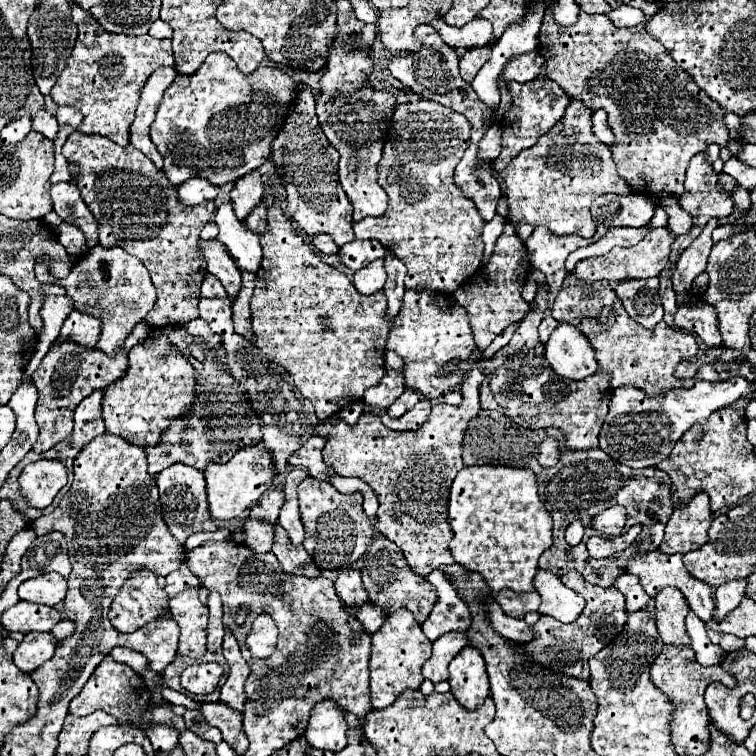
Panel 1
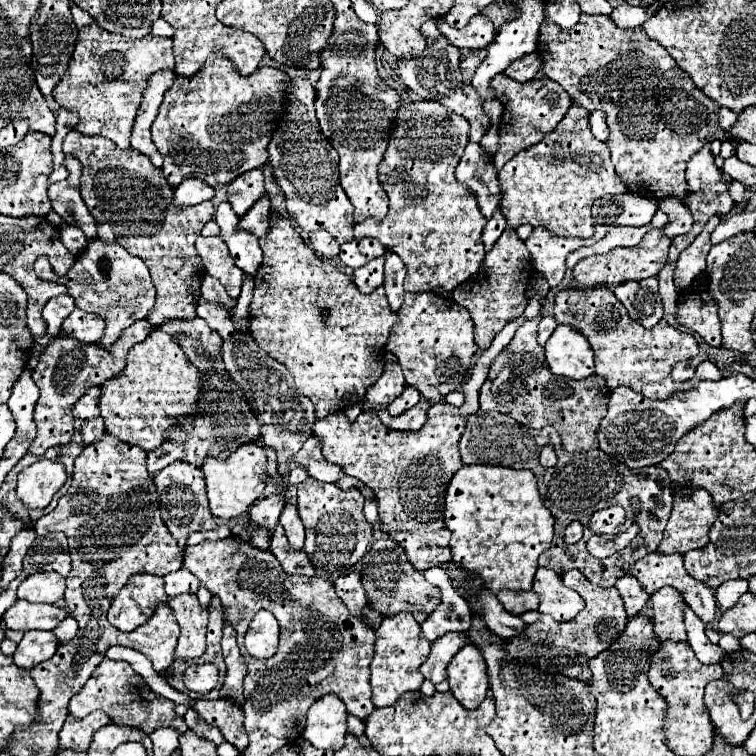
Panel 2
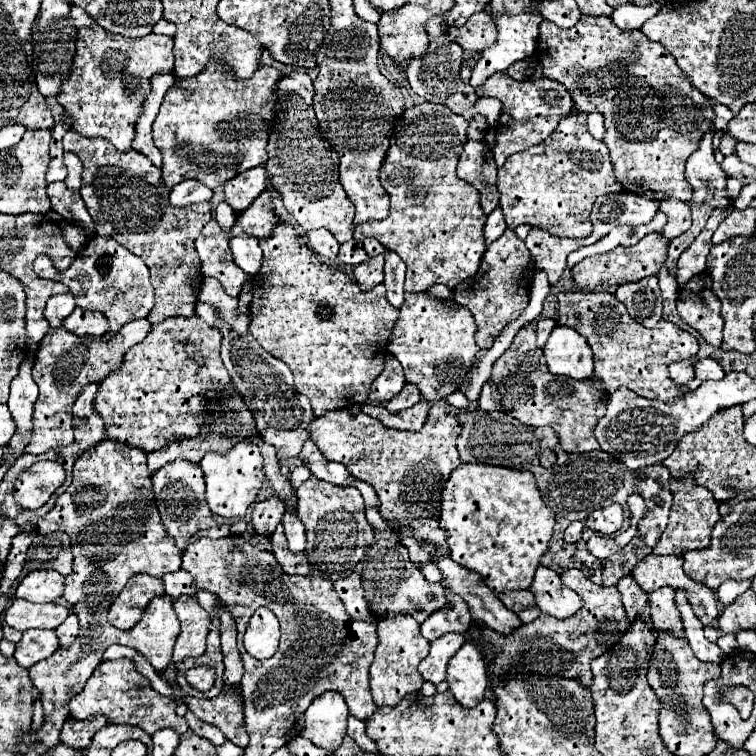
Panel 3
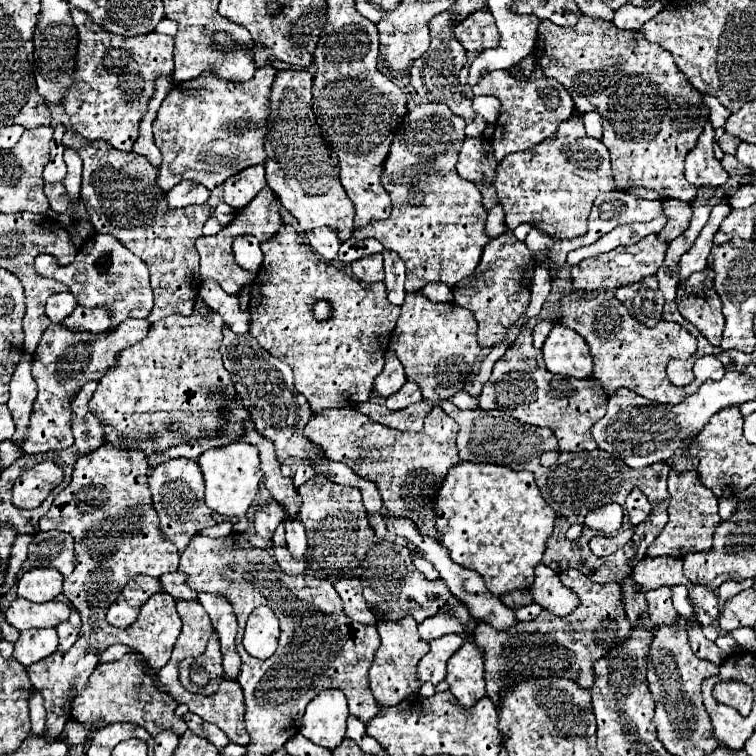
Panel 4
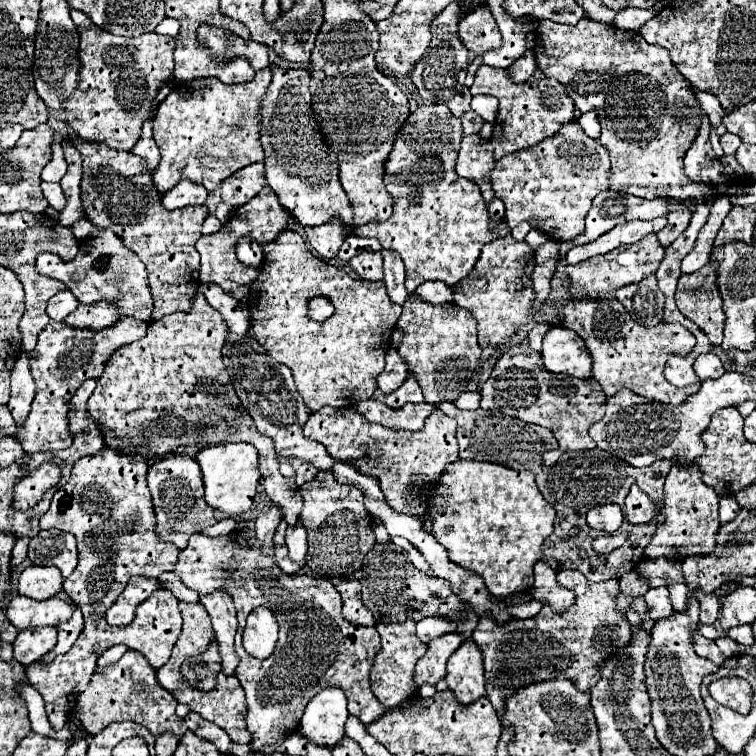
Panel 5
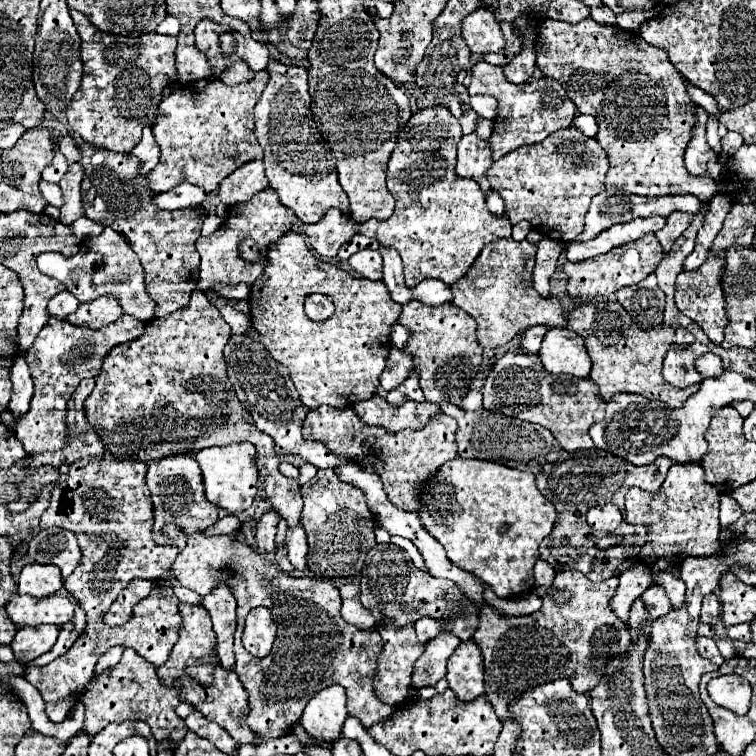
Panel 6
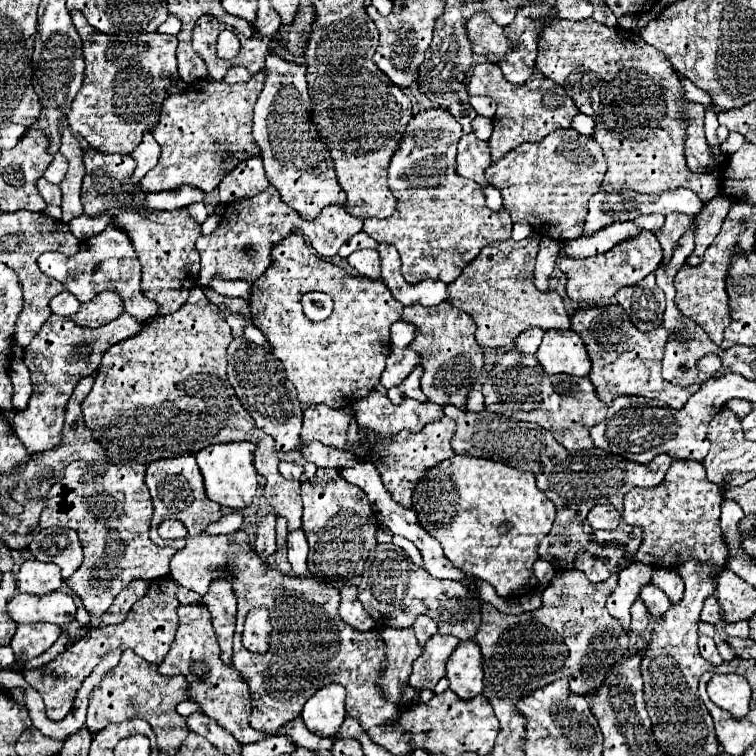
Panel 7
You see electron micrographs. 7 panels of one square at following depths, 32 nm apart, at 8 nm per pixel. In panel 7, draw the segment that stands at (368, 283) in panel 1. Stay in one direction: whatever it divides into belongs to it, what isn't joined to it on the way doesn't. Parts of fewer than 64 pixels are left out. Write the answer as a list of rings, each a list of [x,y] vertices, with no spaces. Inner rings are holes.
[[[356,250],[348,256],[348,264],[360,272],[360,276],[378,280],[380,278],[380,254],[376,250]]]

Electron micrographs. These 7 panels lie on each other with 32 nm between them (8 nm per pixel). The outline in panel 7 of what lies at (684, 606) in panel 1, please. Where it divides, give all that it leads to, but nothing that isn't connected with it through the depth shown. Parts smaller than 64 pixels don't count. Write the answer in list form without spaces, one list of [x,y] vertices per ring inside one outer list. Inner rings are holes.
[[[648,584],[646,588],[642,588],[640,600],[646,604],[650,616],[654,616],[654,618],[660,618],[672,606],[668,596],[658,586],[654,586],[654,584]]]

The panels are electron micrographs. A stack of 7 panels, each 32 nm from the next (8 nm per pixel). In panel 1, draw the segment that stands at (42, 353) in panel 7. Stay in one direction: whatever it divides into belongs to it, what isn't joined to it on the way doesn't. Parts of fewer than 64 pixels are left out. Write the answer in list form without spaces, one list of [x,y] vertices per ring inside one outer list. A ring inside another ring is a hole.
[[[140,322],[134,326],[132,334],[124,340],[120,352],[116,352],[116,358],[108,358],[104,352],[98,352],[94,348],[82,348],[80,344],[64,342],[64,344],[54,344],[50,352],[44,356],[42,364],[34,372],[34,384],[38,390],[38,404],[36,404],[36,422],[40,426],[40,436],[38,444],[34,450],[46,452],[58,442],[66,440],[72,434],[72,412],[84,396],[90,396],[94,390],[104,390],[112,380],[118,380],[126,372],[126,352],[144,342],[148,336],[148,324]]]

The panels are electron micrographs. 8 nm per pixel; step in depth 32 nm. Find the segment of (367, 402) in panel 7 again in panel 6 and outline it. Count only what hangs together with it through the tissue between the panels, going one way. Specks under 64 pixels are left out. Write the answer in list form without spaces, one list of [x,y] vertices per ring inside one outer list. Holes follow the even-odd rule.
[[[372,396],[366,402],[354,404],[356,414],[370,426],[382,426],[390,432],[398,430],[420,430],[426,426],[430,416],[440,412],[438,404],[430,402],[404,402],[402,406],[390,406],[384,398]]]

